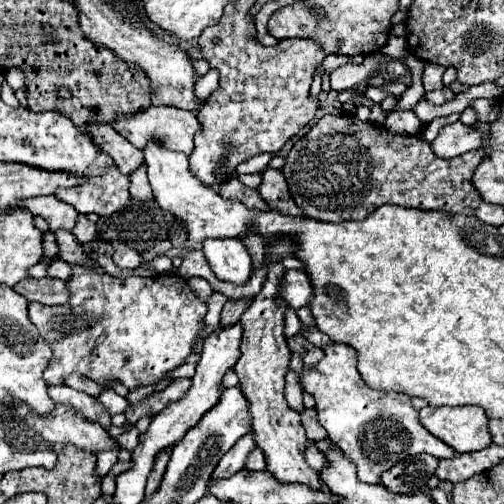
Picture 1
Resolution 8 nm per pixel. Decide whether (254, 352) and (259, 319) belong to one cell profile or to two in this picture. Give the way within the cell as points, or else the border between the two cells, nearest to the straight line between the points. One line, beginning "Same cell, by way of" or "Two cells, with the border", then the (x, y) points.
Same cell, by way of (253, 335)

